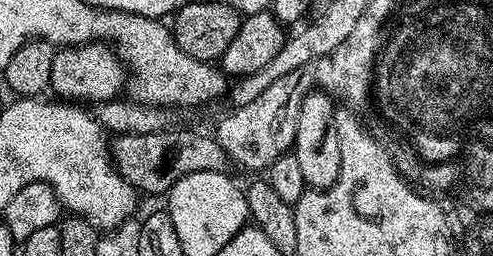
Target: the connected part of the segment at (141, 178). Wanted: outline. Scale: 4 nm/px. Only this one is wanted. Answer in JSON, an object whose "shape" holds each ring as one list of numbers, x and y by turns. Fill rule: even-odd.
{"shape":[[160,130,159,132,147,132,146,134,119,134,112,139,111,153,113,164,117,171,132,184,133,189,145,194,160,194,165,196,176,181,183,176,188,176,195,172,211,172,212,170,224,171,227,166,225,153,221,151,221,146,217,143,216,137,205,134,196,134,193,130]]}

